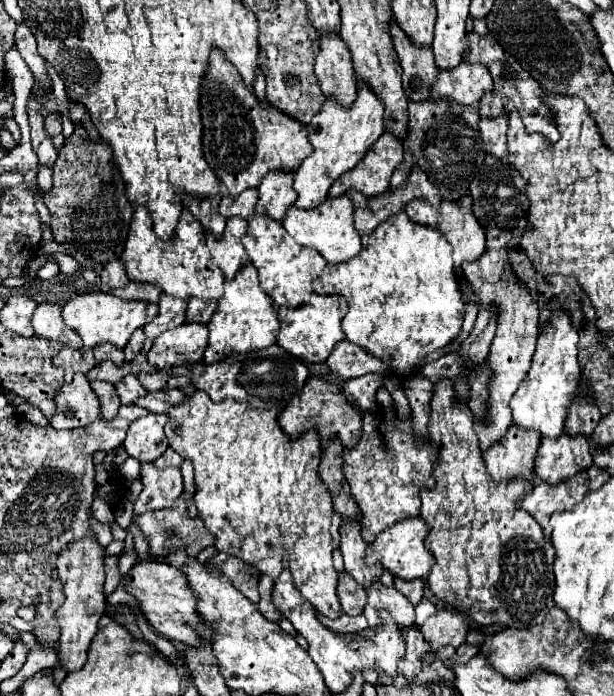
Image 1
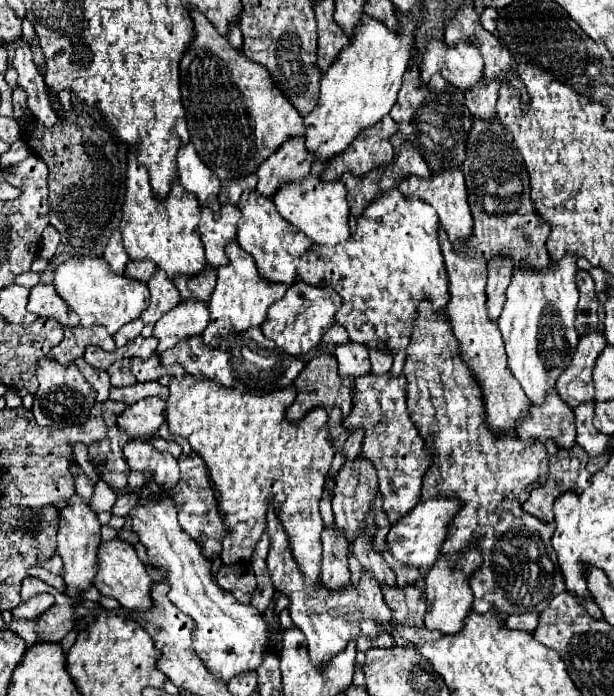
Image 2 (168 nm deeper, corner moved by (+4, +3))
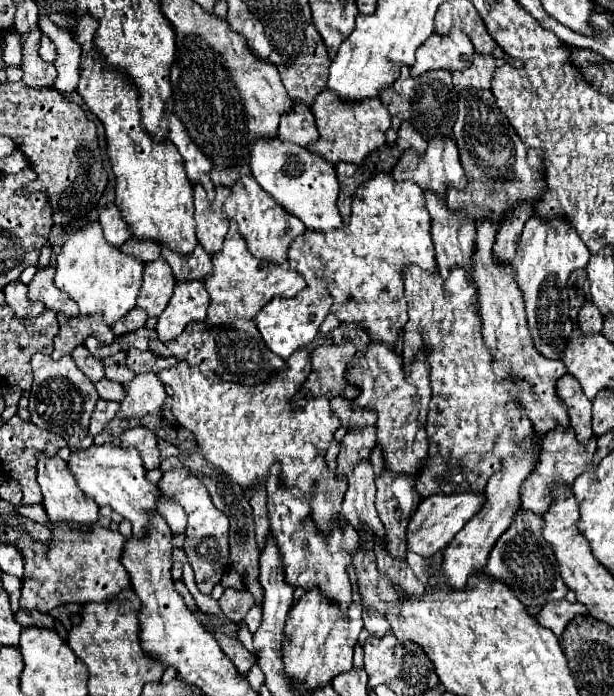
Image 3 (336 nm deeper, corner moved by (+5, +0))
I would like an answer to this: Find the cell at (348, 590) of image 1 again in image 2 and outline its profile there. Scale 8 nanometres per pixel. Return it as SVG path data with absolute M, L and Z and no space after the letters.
M324 526L322 530L322 582L330 590L342 590L350 582L348 544L338 536L338 528Z

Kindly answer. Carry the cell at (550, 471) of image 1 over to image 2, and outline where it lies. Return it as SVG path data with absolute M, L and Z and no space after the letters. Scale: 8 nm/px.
M554 388L538 408L530 404L530 416L526 416L526 420L522 420L522 424L518 426L518 436L522 438L522 442L546 442L548 438L552 438L558 446L570 448L576 440L574 412L558 396L558 392L554 392Z

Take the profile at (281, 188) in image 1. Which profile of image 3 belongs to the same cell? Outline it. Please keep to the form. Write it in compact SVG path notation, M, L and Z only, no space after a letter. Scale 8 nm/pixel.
M293 107L287 115L281 117L279 139L289 141L301 147L309 147L319 139L319 131L315 125L315 117L305 107Z

